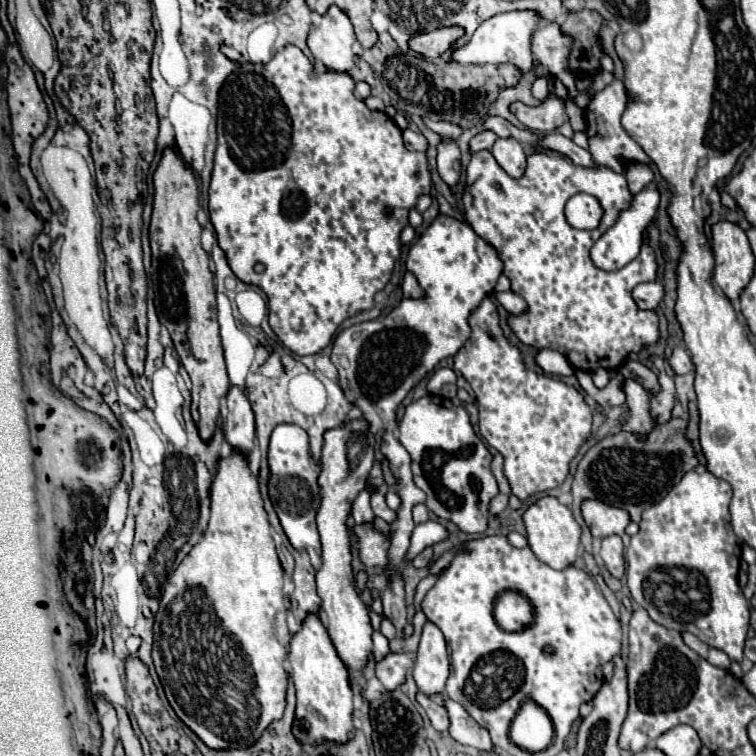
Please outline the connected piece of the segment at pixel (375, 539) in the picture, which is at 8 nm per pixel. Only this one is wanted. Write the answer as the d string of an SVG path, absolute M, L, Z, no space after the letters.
M357 525L355 533L359 537L361 561L369 567L385 567L387 565L389 537L383 533L377 533L373 529L373 525Z

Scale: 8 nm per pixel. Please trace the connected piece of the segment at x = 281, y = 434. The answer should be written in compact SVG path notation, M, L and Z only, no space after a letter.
M287 423L275 427L269 441L269 469L271 469L269 497L279 515L285 535L289 537L295 549L315 547L315 551L319 553L321 543L319 543L319 531L315 525L315 513L319 509L319 487L317 487L319 473L309 453L309 437L301 427L287 425Z

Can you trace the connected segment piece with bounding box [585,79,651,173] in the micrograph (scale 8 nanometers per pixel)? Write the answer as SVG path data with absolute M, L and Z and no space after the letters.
M614 80L603 91L599 91L585 109L585 121L587 121L587 137L589 137L589 151L593 159L599 165L609 165L615 173L623 173L627 163L643 163L651 165L649 155L625 133L621 127L621 115L627 109L627 91L621 80Z

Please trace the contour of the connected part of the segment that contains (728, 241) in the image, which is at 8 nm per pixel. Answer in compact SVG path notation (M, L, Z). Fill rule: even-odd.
M717 221L711 227L711 251L715 257L713 281L737 305L739 293L749 283L755 267L745 231L735 223Z

